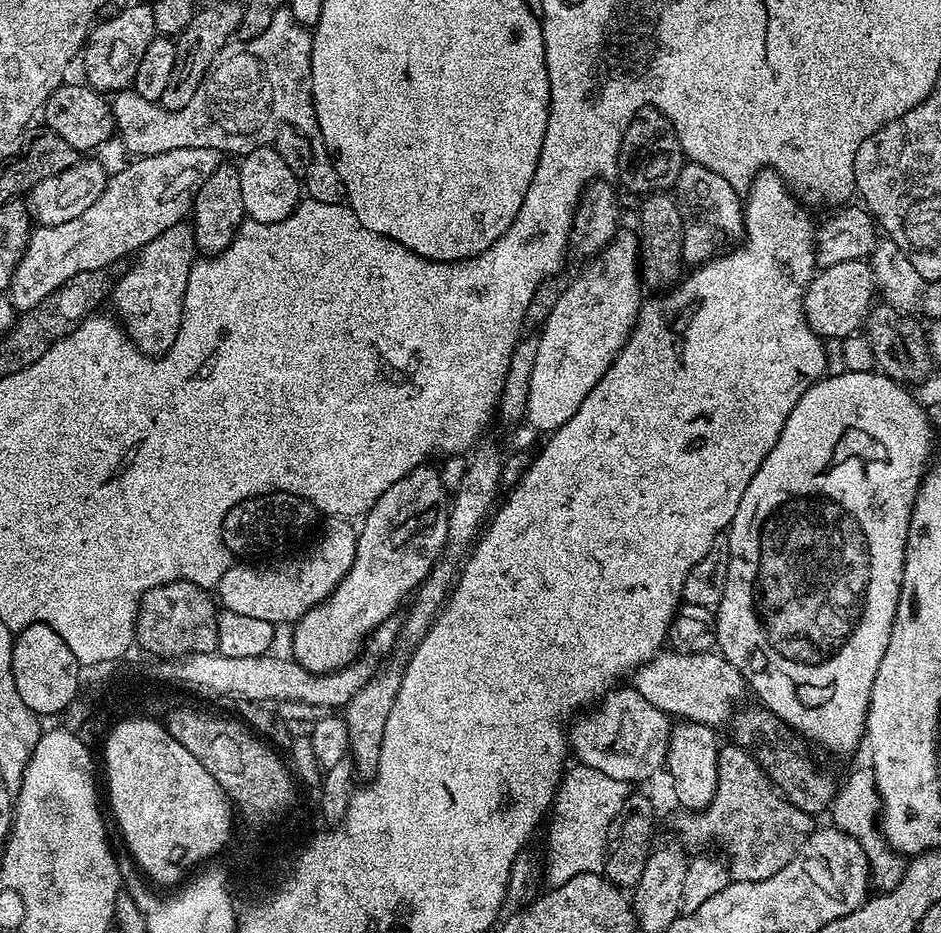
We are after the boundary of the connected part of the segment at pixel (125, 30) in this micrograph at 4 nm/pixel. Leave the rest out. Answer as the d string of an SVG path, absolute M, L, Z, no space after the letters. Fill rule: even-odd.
M147 3L132 4L114 13L109 20L103 20L89 32L82 49L83 79L88 87L101 94L115 94L132 88L134 74L138 74L138 62L142 62L142 53L158 33L154 26L154 14Z

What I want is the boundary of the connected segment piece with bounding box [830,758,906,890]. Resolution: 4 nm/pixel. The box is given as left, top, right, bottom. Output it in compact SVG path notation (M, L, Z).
M871 759L864 761L845 778L836 789L836 797L832 799L830 809L831 823L840 828L846 834L850 834L864 848L872 869L871 883L876 884L877 889L887 890L895 888L897 882L904 876L906 860L903 855L897 854L886 847L882 839L882 833L878 827L880 819L880 795L878 794L878 782L874 782L874 770Z

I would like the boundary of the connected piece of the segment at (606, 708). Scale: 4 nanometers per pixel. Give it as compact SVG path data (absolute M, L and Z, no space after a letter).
M617 687L584 715L570 728L570 752L581 765L594 767L607 777L622 779L631 786L650 779L659 768L661 771L665 767L673 721L668 713L646 702L636 688Z

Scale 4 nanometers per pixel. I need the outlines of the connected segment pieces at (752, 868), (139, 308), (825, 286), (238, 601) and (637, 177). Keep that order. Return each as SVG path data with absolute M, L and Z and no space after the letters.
M738 743L720 744L718 754L718 786L714 798L700 812L681 811L676 820L675 834L689 849L700 848L703 844L721 844L728 851L726 865L732 880L765 880L770 874L778 874L796 851L806 842L806 838L814 831L814 818L798 806L781 796L772 780L764 773L764 768L756 761L756 757Z
M181 222L170 226L170 230L162 230L158 238L135 253L131 261L133 264L121 271L120 281L111 294L110 304L116 307L115 319L128 339L144 355L164 356L166 350L174 346L174 338L178 338L184 313L186 282L197 259L198 249L191 223Z
M868 260L838 262L829 268L820 268L812 277L812 286L804 296L804 319L825 341L843 342L865 327L877 296L876 279Z
M329 516L323 524L319 529L320 541L305 556L289 555L275 562L233 563L214 589L219 607L226 612L243 614L245 618L262 618L277 626L292 626L310 609L328 599L341 584L342 578L346 578L354 562L358 551L358 532L353 521L342 516Z
M645 106L634 114L634 118L630 118L630 126L626 126L626 134L622 134L614 172L620 175L621 182L632 192L667 193L675 189L676 179L685 163L676 127L657 108Z

